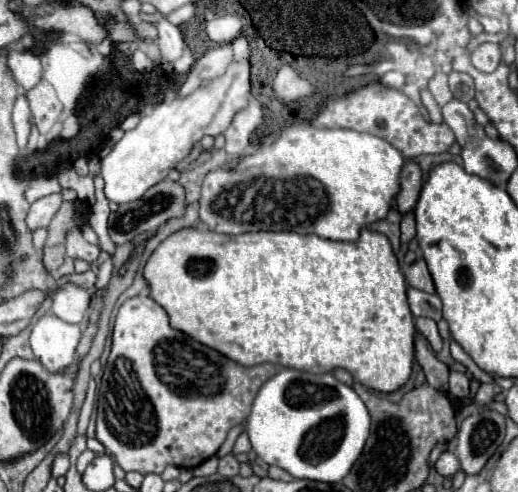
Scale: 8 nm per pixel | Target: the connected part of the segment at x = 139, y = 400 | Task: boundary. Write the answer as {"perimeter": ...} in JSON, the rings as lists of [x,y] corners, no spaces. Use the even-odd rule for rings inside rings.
{"perimeter":[[[151,297],[127,299],[115,317],[111,353],[99,385],[95,439],[105,447],[105,455],[117,457],[123,471],[163,473],[167,465],[195,469],[223,445],[231,427],[243,423],[251,413],[251,403],[259,387],[277,373],[273,363],[241,367],[215,349],[201,345],[181,331],[171,329],[169,317]]]}

